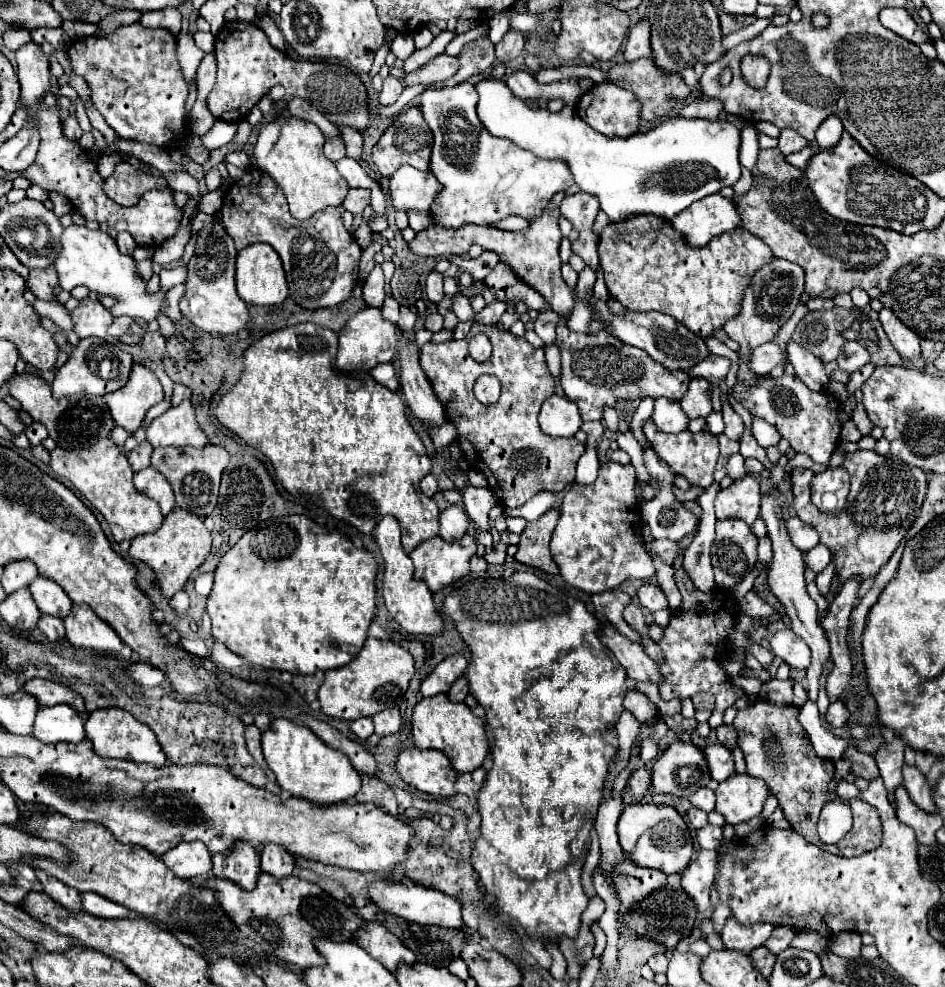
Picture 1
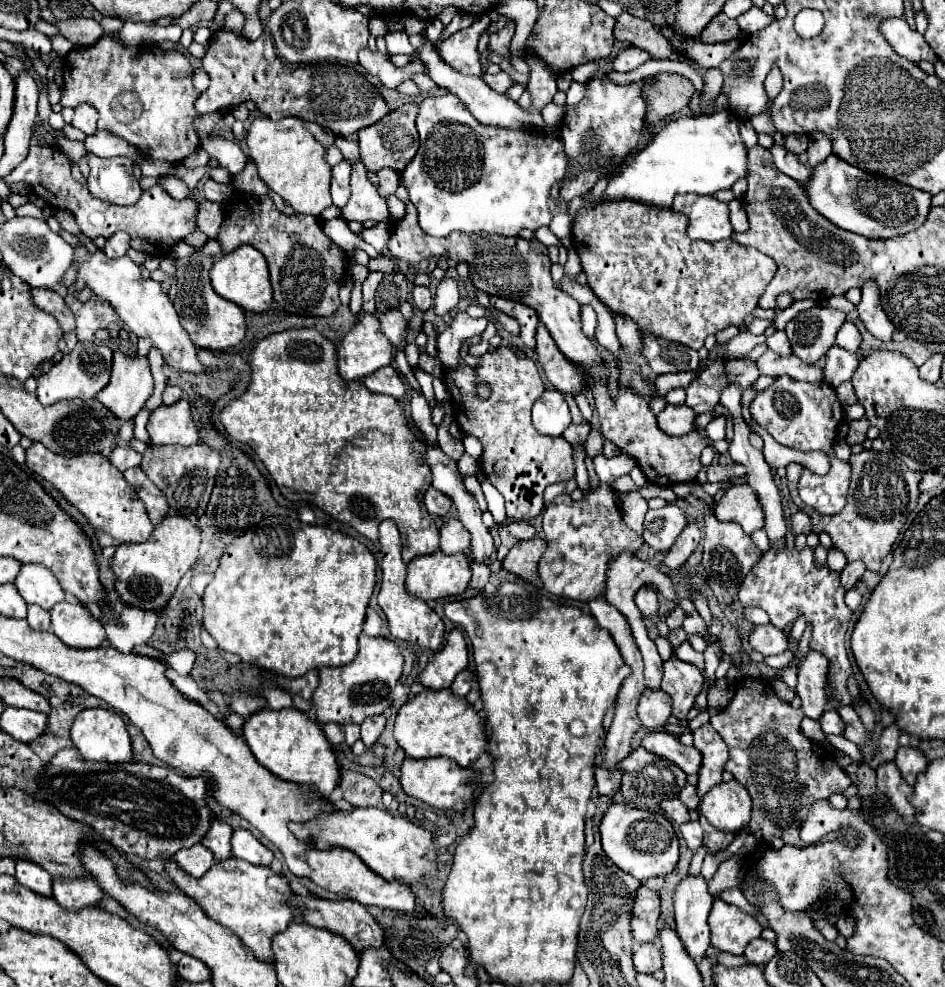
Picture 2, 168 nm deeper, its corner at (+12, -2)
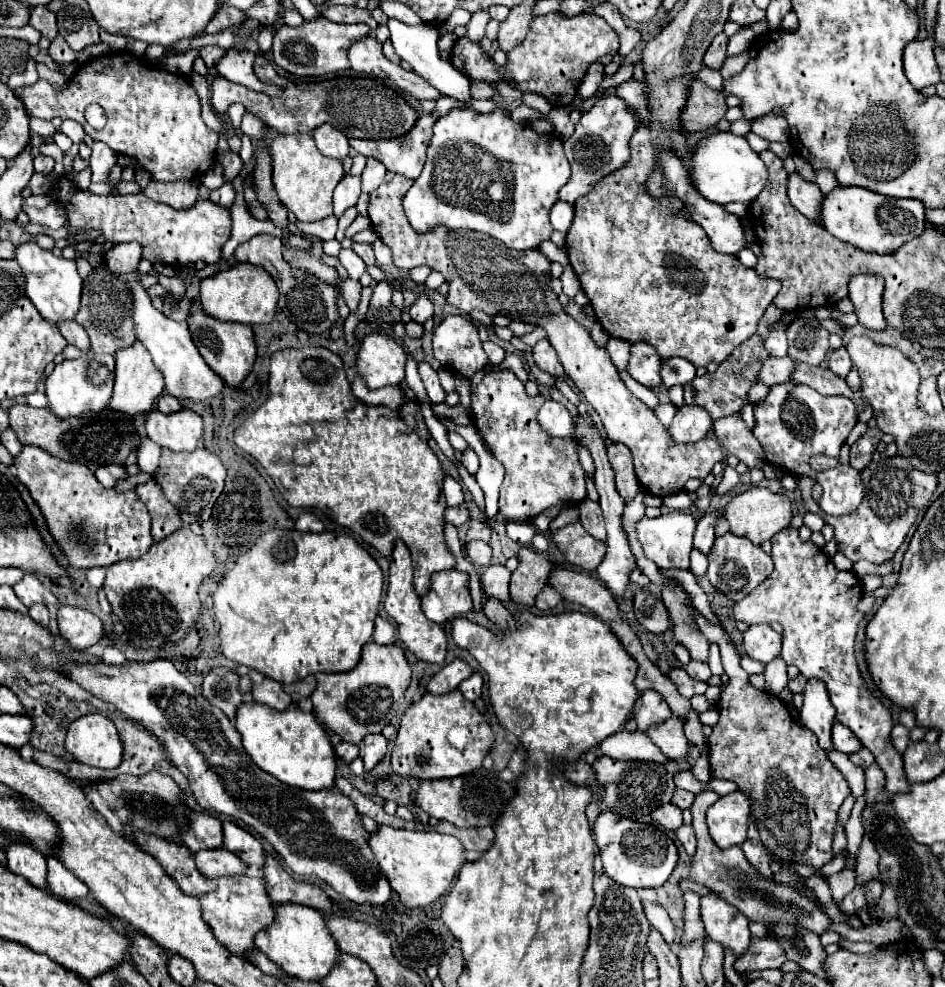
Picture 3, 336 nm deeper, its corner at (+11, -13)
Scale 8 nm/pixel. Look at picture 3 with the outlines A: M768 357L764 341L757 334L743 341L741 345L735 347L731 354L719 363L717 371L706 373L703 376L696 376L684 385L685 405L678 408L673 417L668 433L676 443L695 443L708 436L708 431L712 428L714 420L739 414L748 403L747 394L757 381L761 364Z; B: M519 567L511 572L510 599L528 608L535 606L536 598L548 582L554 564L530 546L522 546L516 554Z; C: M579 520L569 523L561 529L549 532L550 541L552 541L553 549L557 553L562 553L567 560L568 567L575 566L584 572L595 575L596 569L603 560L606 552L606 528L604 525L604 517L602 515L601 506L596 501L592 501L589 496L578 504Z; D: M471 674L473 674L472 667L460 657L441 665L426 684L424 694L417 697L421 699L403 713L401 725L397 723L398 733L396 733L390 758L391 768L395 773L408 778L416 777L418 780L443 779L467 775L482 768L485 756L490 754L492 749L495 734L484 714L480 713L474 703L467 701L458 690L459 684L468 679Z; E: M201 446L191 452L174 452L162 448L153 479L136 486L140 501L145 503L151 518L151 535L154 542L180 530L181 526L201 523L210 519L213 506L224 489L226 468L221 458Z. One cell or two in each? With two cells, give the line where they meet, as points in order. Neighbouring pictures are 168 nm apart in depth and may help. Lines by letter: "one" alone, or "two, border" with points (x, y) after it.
A: two, border (685, 404), (700, 406), (714, 419)
B: one
C: two, border (579, 519), (582, 526), (590, 534), (604, 543)
D: two, border (457, 689), (454, 688), (437, 695), (425, 691)
E: two, border (152, 480), (176, 509), (182, 525)

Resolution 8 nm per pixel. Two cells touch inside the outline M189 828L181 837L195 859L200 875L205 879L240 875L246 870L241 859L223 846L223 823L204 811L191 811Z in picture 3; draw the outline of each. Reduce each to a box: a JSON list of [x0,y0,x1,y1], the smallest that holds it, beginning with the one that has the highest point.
[[181,811,224,853],[193,849,246,879]]

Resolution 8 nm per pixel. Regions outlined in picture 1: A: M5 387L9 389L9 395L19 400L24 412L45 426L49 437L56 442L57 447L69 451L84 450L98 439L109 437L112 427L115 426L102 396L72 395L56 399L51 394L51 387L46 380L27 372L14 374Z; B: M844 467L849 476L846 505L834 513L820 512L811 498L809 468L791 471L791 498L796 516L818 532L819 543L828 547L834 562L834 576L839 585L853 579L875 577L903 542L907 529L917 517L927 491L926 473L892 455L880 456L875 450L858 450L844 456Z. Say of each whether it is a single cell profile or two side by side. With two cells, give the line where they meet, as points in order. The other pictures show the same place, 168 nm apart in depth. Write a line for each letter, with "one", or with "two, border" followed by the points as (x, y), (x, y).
A: one
B: one

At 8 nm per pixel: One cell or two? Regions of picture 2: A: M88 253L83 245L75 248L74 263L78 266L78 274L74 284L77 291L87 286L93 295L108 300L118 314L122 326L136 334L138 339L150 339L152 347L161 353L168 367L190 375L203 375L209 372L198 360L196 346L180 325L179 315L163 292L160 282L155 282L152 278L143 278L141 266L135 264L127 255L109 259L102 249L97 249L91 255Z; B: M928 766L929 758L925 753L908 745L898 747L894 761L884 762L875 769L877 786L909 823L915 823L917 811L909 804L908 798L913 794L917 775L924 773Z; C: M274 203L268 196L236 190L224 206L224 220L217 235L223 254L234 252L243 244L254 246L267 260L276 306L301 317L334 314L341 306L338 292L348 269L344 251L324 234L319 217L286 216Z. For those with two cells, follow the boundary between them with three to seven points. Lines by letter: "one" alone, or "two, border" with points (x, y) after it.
A: one
B: two, border (894, 761), (901, 775), (912, 785)
C: one

